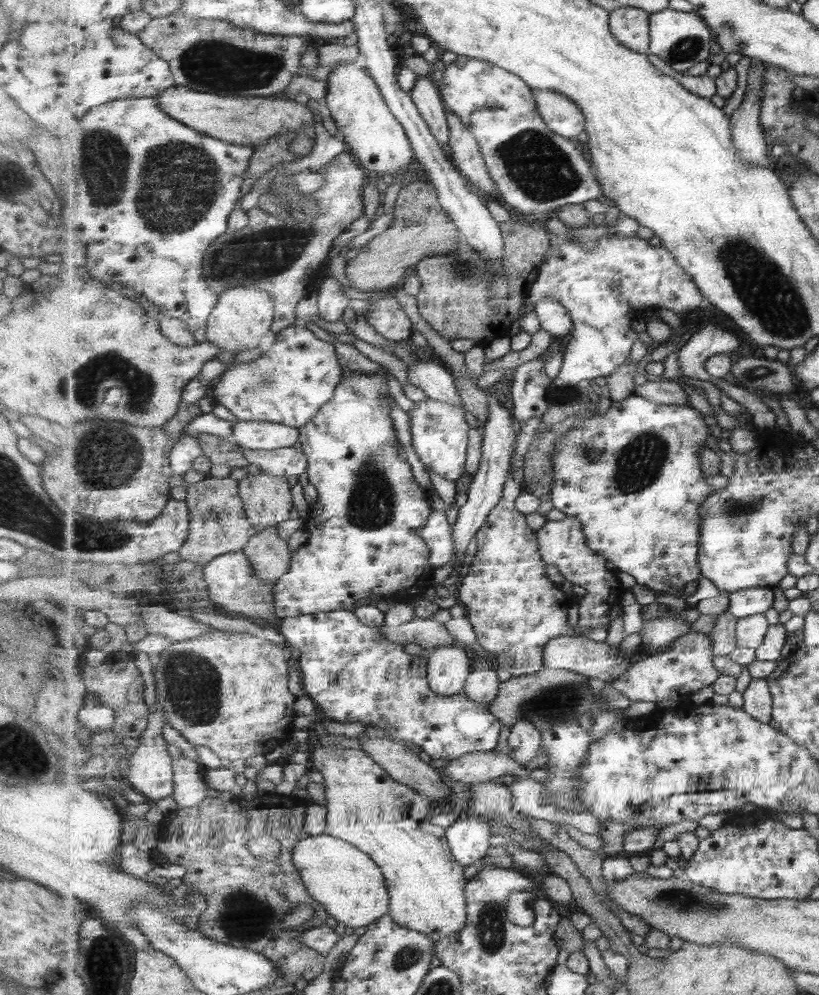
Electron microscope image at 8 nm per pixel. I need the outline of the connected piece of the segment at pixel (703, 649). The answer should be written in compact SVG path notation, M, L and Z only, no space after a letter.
M689 631L686 635L676 638L665 652L651 654L646 659L632 662L628 671L611 685L634 702L677 701L716 682L721 674L714 657L712 637L702 632Z

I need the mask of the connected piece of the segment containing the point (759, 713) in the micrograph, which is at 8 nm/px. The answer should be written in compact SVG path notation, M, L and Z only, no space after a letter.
M765 678L752 679L743 693L743 709L757 720L773 723L773 697Z

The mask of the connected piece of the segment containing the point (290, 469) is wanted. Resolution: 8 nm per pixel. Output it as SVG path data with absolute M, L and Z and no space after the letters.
M239 448L239 452L251 464L272 476L295 479L307 471L309 462L304 452L297 448L278 449L275 451L255 451Z

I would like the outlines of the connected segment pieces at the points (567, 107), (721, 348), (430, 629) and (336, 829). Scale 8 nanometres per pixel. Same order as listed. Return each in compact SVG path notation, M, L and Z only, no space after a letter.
M534 90L538 111L559 136L575 140L585 130L585 115L579 104L557 91Z
M709 321L699 328L677 353L681 373L689 378L706 380L708 374L704 364L707 359L716 354L738 352L741 344L741 338L717 326L716 322Z
M417 618L411 622L400 624L399 626L380 627L382 635L391 639L395 644L404 647L406 644L419 644L426 650L433 650L441 648L442 646L449 646L456 644L471 652L471 647L463 646L457 642L455 636L451 636L449 628L444 623L436 621L435 619Z
M319 746L312 749L309 767L324 777L328 810L326 833L354 844L380 865L388 884L389 915L393 922L397 926L427 934L433 942L459 935L468 920L468 879L463 872L464 866L452 853L446 829L427 822L432 809L438 808L438 803L409 785L396 781L362 748L340 751L335 747Z

